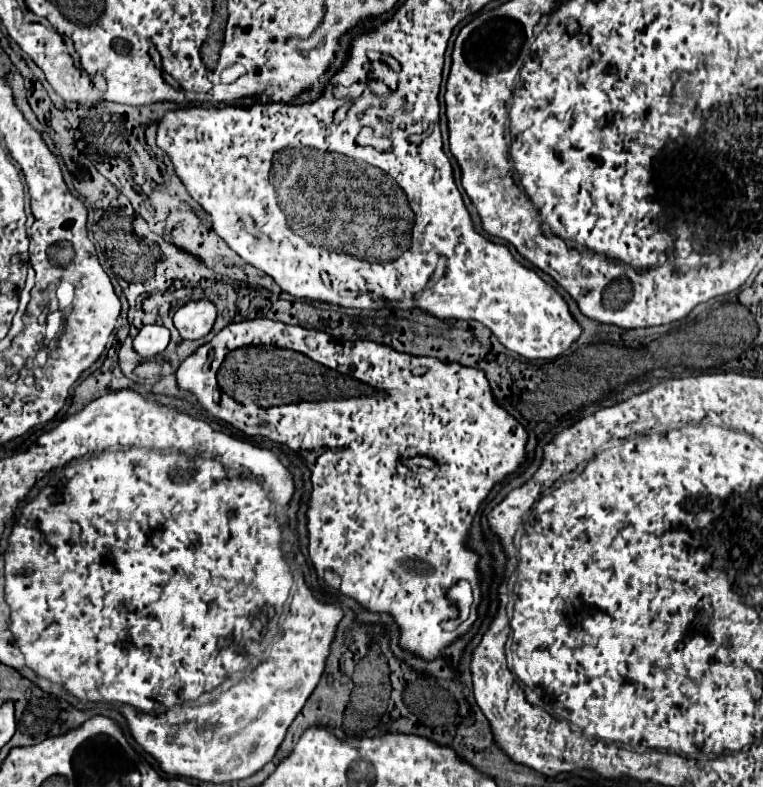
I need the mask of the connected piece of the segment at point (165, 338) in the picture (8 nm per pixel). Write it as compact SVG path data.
M144 325L140 333L134 337L134 349L142 357L154 357L166 349L170 341L170 331L162 325Z

